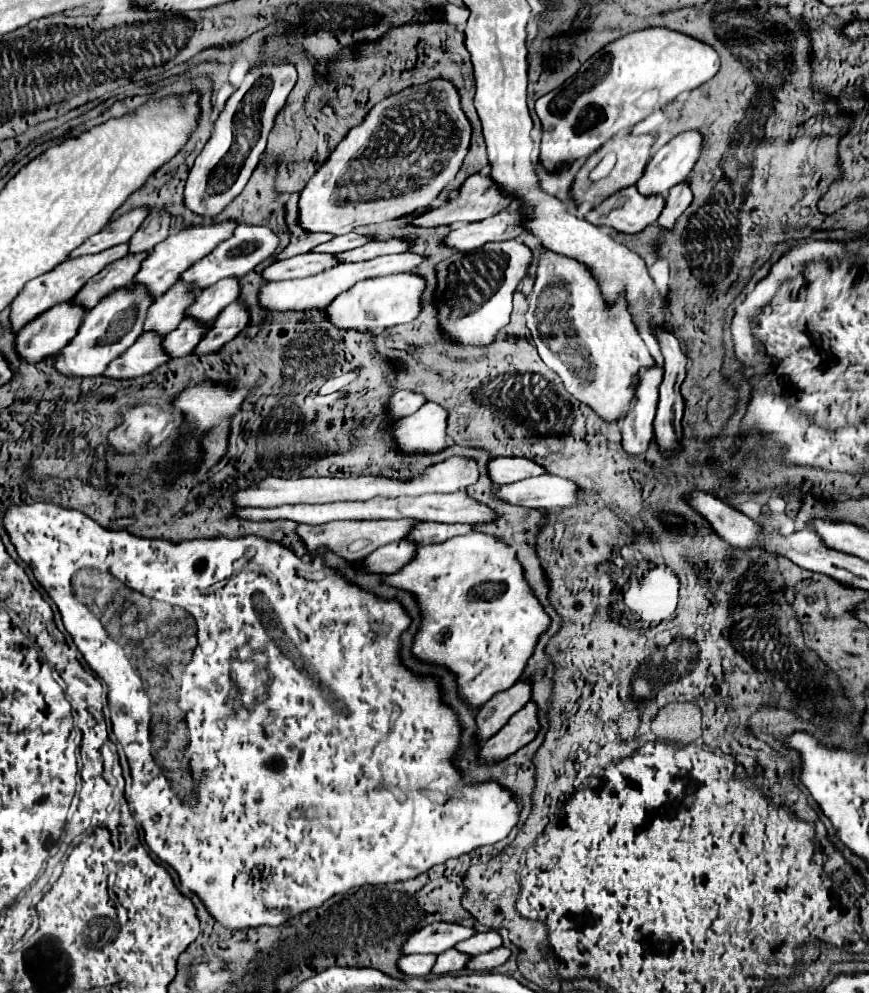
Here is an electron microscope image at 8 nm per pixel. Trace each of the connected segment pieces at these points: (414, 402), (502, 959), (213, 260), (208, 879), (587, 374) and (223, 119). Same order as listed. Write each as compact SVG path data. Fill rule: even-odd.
M401 390L401 392L395 392L387 400L385 412L389 414L391 420L399 420L399 418L405 418L405 416L411 416L413 412L417 412L421 408L421 404L425 404L425 396L419 396L409 390Z
M501 946L501 948L495 948L493 952L489 952L489 954L473 956L465 968L467 968L467 970L477 970L477 972L491 970L491 968L497 968L497 966L505 964L509 956L511 956L511 952L509 952L505 946Z
M241 224L235 228L229 240L223 240L217 248L213 248L213 252L209 252L209 256L203 256L203 260L197 260L197 264L193 264L193 268L187 268L179 276L179 280L193 286L193 290L205 290L223 278L241 278L245 272L253 270L261 260L265 260L267 256L273 256L277 250L277 244L279 244L279 238L269 228Z
M37 502L37 504L21 504L21 506L7 506L3 512L3 528L9 534L19 558L31 566L37 582L47 590L47 594L57 604L63 624L67 632L71 634L73 642L77 644L79 652L87 660L93 672L101 676L101 680L109 688L109 708L111 708L111 722L113 722L113 734L117 738L117 744L123 748L129 768L131 768L131 800L135 806L137 816L141 818L141 826L145 830L145 842L147 846L157 854L159 860L167 862L175 868L179 874L180 883L178 889L191 890L195 892L205 906L209 908L211 916L225 924L227 928L239 930L239 928L251 928L251 926L279 926L285 918L297 916L305 910L321 906L325 900L329 900L335 894L345 894L351 888L359 888L365 884L387 884L387 882L399 882L415 878L423 872L427 872L435 864L443 864L449 858L459 858L461 854L467 854L479 846L495 844L503 840L517 824L517 812L519 804L511 798L511 792L499 786L497 782L483 782L483 784L471 784L467 782L455 768L453 768L453 754L459 746L459 722L455 712L441 702L439 684L431 676L417 676L409 670L405 670L399 664L397 648L399 648L399 634L409 626L411 618L403 610L403 606L397 600L379 600L369 592L359 590L357 586L349 584L345 578L341 578L335 570L323 566L321 562L305 564L301 558L297 558L289 548L269 542L259 536L245 536L239 540L187 540L181 544L173 544L167 540L147 540L137 538L129 532L115 532L105 530L97 522L93 522L89 516L77 512L77 510L65 510L57 504L49 502ZM247 548L255 548L255 554L251 558L245 558ZM85 568L97 568L101 572L113 574L117 580L121 580L131 590L139 590L143 596L149 596L159 602L167 602L171 606L181 606L187 610L197 624L197 638L199 644L193 652L193 660L183 670L181 688L177 692L177 706L185 712L185 722L189 730L189 766L191 774L197 780L197 800L191 804L185 804L171 788L171 784L165 780L165 774L161 772L159 764L153 758L151 752L151 702L147 692L141 686L141 678L133 672L133 666L127 660L125 648L119 646L115 640L109 638L105 628L101 626L99 618L75 596L73 592L73 578L79 570ZM255 654L259 654L259 660L263 662L263 668L259 676L263 678L263 690L259 690L259 696L253 696L255 688L255 670L259 670L259 662L255 660Z
M553 252L541 256L529 298L527 326L541 360L563 380L571 396L591 406L605 422L625 418L627 406L635 398L639 370L657 366L637 328L633 328L625 304L619 302L607 310L589 270L567 256Z
M269 62L247 74L239 90L227 100L225 108L221 110L211 140L205 144L205 148L195 160L195 166L189 172L183 192L185 208L189 208L193 214L215 218L227 208L231 200L235 200L243 192L265 150L275 116L285 106L285 100L293 90L295 82L295 66L287 62Z

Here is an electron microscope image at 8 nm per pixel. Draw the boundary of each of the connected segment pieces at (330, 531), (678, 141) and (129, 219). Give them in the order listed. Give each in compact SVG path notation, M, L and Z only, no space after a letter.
M337 520L329 524L319 524L319 526L301 524L295 528L295 534L305 544L309 554L315 554L319 550L329 550L339 558L353 562L369 556L379 546L401 540L411 530L413 524L415 524L413 520Z
M683 132L667 142L655 156L649 160L641 180L637 180L637 190L645 196L657 194L665 196L669 188L681 184L691 172L701 152L701 134Z
M147 208L131 210L131 212L123 214L121 218L107 224L103 228L103 232L97 232L97 236L91 236L85 244L81 244L81 248L75 248L69 254L69 260L77 258L77 256L83 256L83 254L97 254L101 250L107 250L107 248L113 248L117 244L127 242L145 218L147 218Z

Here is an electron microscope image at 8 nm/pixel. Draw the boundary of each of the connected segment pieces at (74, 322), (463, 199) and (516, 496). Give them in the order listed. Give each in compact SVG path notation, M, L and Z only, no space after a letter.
M71 302L43 312L15 336L17 354L29 364L37 364L57 354L77 334L83 316L85 310Z
M473 174L461 184L461 188L457 190L457 196L449 198L445 206L425 210L423 214L419 214L409 224L411 226L421 226L421 228L437 228L437 226L451 226L451 224L457 224L457 222L479 222L479 220L485 220L489 216L499 214L501 210L505 210L509 206L515 206L515 200L511 200L509 196L503 196L499 192L499 186L491 178L481 176L481 174Z
M551 474L519 480L513 484L495 484L491 494L513 506L541 510L559 510L577 502L577 486Z

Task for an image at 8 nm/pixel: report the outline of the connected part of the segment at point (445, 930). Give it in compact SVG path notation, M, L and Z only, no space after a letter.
M433 922L425 928L419 928L411 936L407 936L405 944L401 944L401 954L441 954L453 948L457 942L473 936L473 928L465 928L461 924L449 922Z

